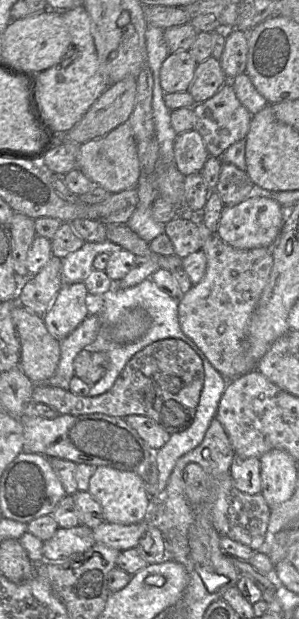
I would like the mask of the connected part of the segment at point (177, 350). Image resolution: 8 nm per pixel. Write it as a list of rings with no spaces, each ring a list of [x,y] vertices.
[[[164,339],[134,355],[113,387],[102,395],[83,397],[62,388],[35,384],[31,400],[33,404],[41,403],[51,406],[59,414],[100,413],[121,418],[129,415],[143,415],[152,418],[172,435],[191,426],[203,389],[204,377],[202,360],[188,344],[179,339]]]

